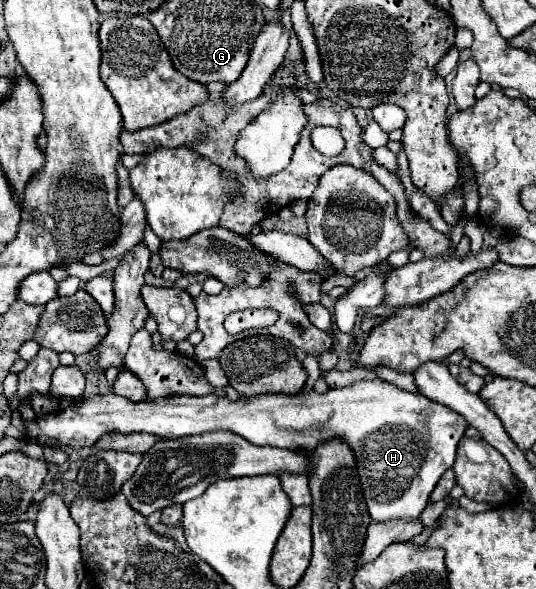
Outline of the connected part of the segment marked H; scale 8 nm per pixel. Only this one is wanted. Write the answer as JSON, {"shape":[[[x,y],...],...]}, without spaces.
{"shape":[[[362,379],[346,387],[328,389],[326,393],[296,393],[296,395],[250,395],[242,397],[238,401],[230,401],[228,397],[220,397],[216,393],[204,395],[204,397],[192,397],[192,395],[170,395],[160,399],[144,399],[144,401],[128,401],[120,395],[108,393],[108,395],[90,395],[82,397],[80,401],[74,401],[66,409],[60,409],[56,413],[46,413],[42,417],[36,417],[34,421],[24,421],[28,439],[34,439],[38,445],[50,445],[50,447],[90,447],[100,437],[108,433],[150,433],[160,439],[180,439],[190,435],[202,435],[208,431],[230,431],[254,445],[270,445],[270,447],[284,447],[292,451],[306,451],[314,453],[320,443],[326,443],[334,437],[344,437],[344,441],[350,445],[356,467],[362,483],[362,493],[370,511],[372,521],[388,521],[388,519],[418,519],[422,509],[428,503],[428,497],[432,489],[436,487],[438,479],[444,475],[446,469],[452,467],[456,457],[458,441],[464,437],[468,421],[452,411],[446,405],[440,405],[436,401],[430,401],[428,397],[420,393],[404,391],[388,381],[382,379]]]}

